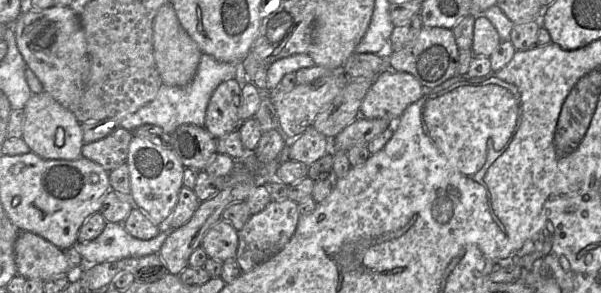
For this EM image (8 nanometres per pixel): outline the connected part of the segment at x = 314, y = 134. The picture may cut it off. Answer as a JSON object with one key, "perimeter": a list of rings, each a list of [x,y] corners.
{"perimeter":[[[312,126],[289,142],[289,158],[309,166],[332,151],[331,140]]]}

